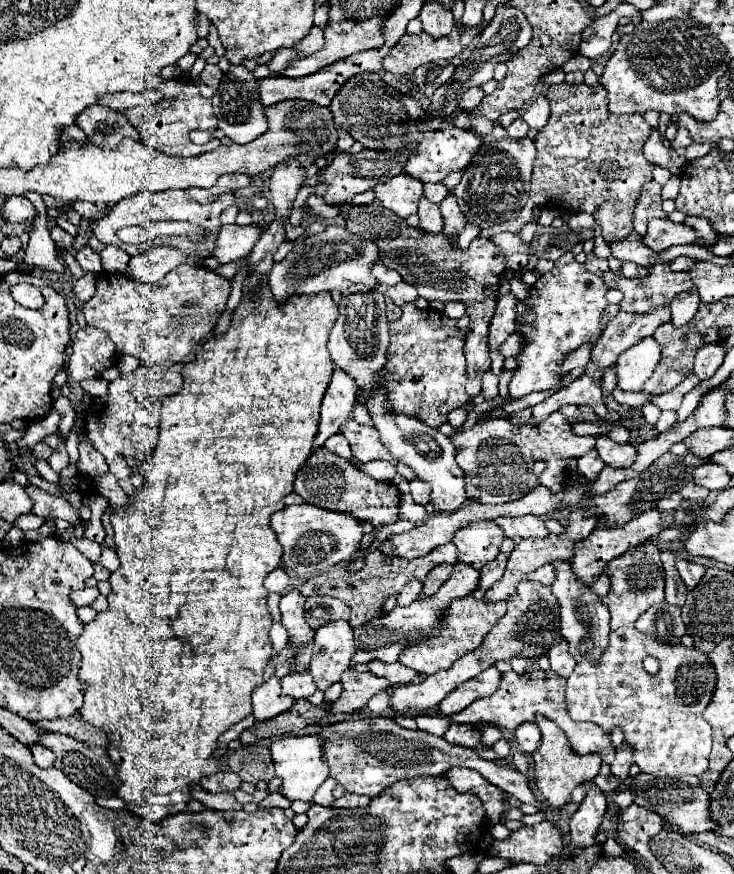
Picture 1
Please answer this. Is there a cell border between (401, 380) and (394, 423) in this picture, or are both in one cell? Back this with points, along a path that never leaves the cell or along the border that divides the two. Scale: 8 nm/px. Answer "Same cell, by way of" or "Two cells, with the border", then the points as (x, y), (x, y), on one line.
Two cells, with the border (385, 394), (386, 400), (390, 402), (390, 407), (395, 413), (415, 416), (418, 420), (423, 421), (424, 424), (432, 428), (438, 428)

